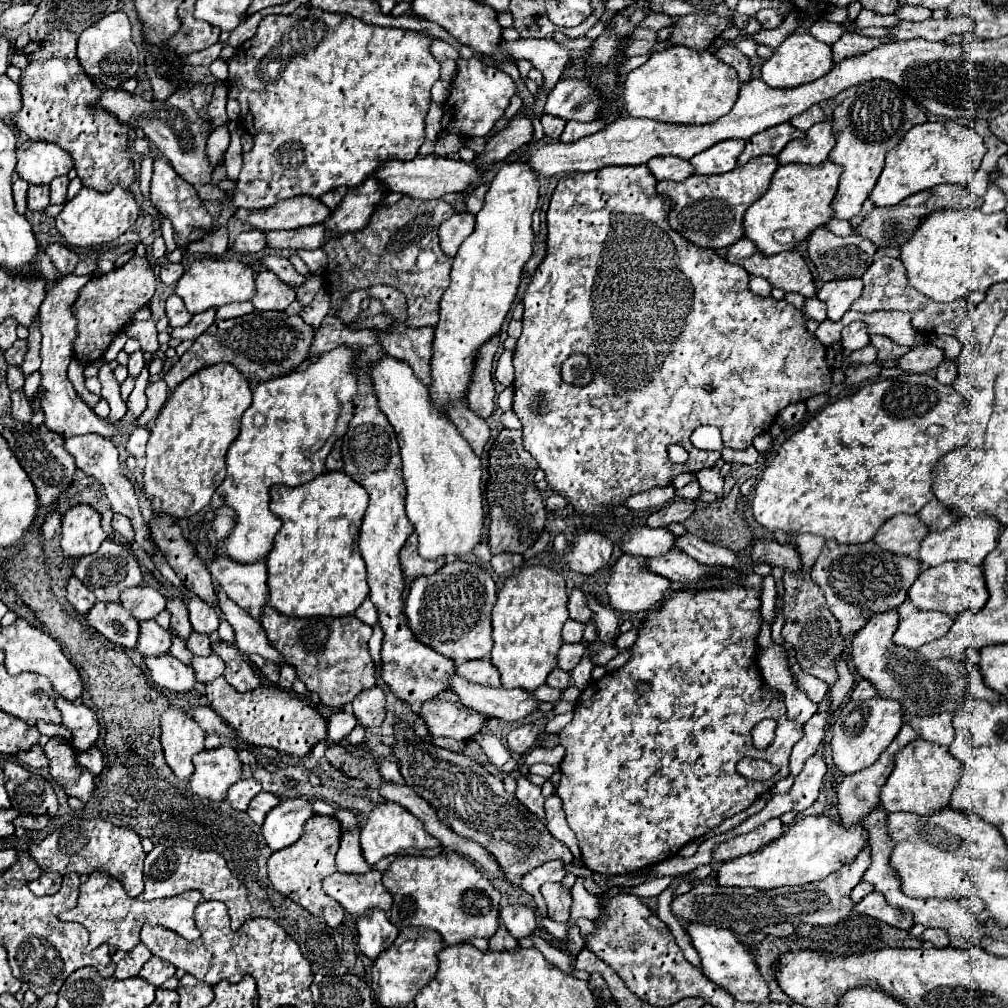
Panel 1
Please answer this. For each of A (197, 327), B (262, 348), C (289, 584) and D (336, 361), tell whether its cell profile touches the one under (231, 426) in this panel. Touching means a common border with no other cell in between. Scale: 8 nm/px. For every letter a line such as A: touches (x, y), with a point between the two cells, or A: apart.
A: apart
B: touches (214, 365)
C: apart
D: touches (224, 459)

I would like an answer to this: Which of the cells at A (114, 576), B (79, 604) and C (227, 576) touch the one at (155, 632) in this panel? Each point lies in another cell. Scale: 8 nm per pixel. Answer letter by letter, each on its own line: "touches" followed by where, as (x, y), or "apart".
A: apart
B: apart
C: apart

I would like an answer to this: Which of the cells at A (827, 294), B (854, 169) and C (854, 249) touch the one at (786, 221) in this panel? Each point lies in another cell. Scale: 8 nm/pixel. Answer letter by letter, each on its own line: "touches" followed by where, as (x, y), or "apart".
A: apart
B: touches (838, 184)
C: touches (811, 232)

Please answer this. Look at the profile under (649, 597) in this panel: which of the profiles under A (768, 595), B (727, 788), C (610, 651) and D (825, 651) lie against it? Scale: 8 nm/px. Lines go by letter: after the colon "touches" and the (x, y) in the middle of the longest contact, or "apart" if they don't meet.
A: apart
B: touches (660, 603)
C: apart
D: apart

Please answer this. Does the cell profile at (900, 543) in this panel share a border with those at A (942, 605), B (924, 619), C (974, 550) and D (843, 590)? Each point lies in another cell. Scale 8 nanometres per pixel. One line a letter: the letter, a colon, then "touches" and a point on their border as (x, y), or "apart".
A: apart
B: apart
C: touches (920, 544)
D: touches (890, 551)

